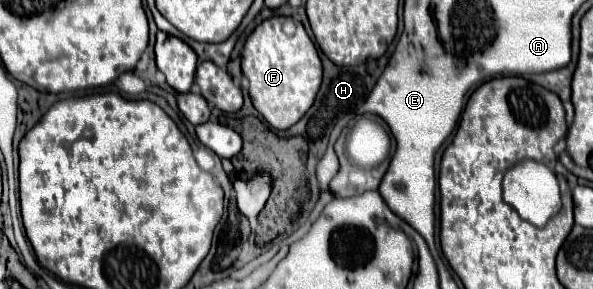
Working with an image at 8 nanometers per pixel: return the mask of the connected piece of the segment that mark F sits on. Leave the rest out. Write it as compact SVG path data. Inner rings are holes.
M271 16L263 20L249 34L241 54L241 70L249 80L249 96L255 110L277 130L287 130L311 108L323 74L317 48L303 24L285 16ZM287 20L293 22L291 34L285 32Z

